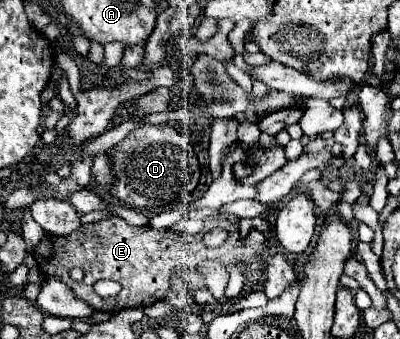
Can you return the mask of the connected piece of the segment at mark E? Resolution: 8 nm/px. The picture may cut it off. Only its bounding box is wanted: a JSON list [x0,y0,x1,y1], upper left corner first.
[33,217,269,313]

